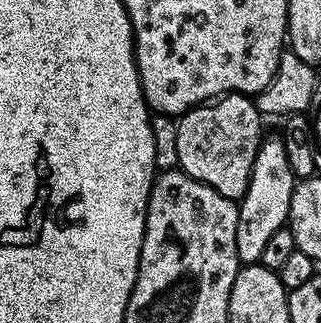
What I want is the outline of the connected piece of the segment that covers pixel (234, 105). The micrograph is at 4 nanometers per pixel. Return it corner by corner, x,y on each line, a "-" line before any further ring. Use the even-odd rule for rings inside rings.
224,94
203,105
194,106
177,119
177,169
197,182
208,184
220,196
240,200
248,192
248,180
256,164
256,152
264,141
263,115
253,97

